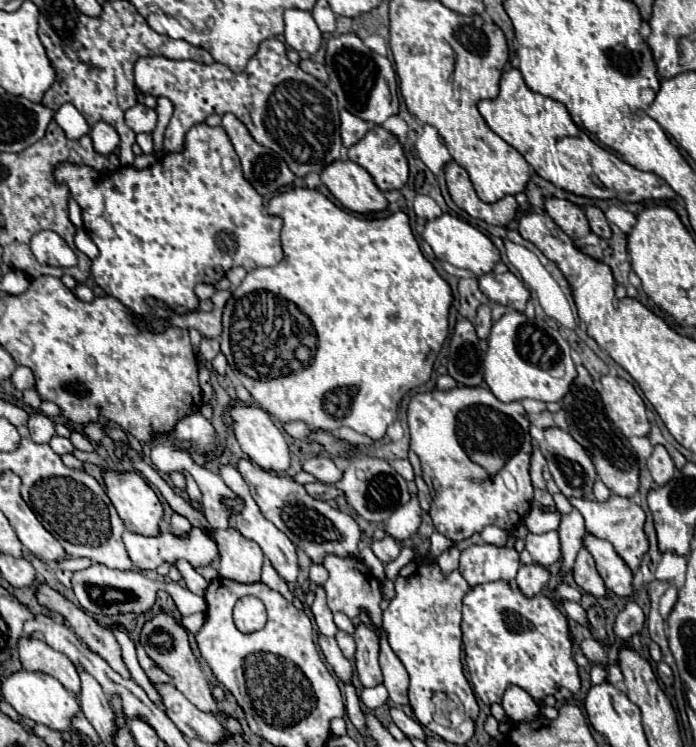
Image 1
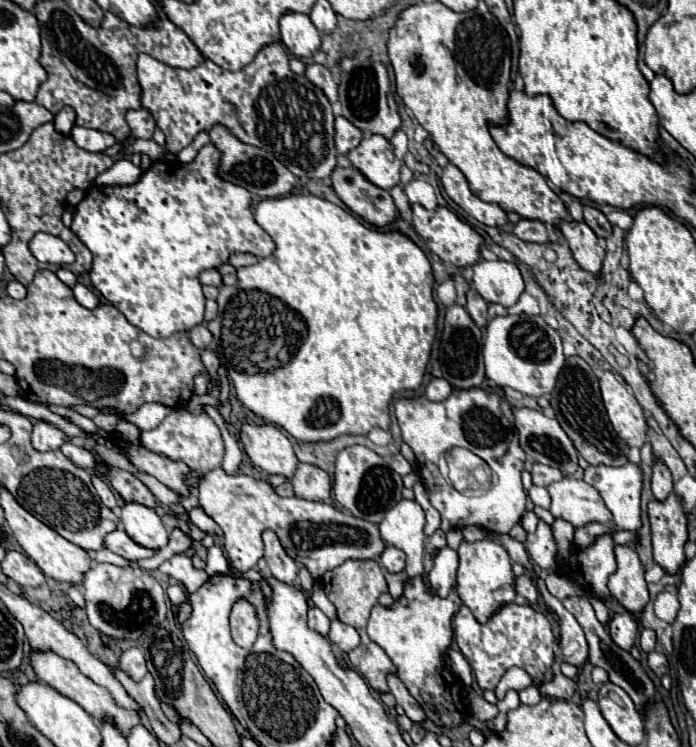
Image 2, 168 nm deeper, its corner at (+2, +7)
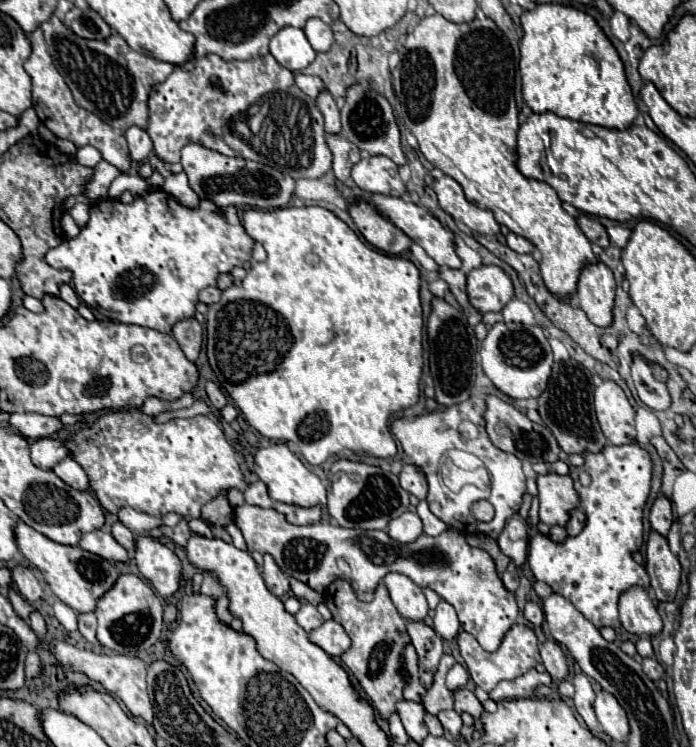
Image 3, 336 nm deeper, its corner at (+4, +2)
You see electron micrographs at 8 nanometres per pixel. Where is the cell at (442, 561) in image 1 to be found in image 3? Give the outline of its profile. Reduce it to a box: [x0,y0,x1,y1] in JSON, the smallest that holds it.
[433,600,459,640]

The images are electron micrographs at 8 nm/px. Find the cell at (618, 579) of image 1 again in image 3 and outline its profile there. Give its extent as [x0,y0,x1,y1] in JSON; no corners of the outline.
[619,586,663,636]

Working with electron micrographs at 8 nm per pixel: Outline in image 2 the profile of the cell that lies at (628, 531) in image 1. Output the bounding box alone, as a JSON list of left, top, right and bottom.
[547,477,611,527]

